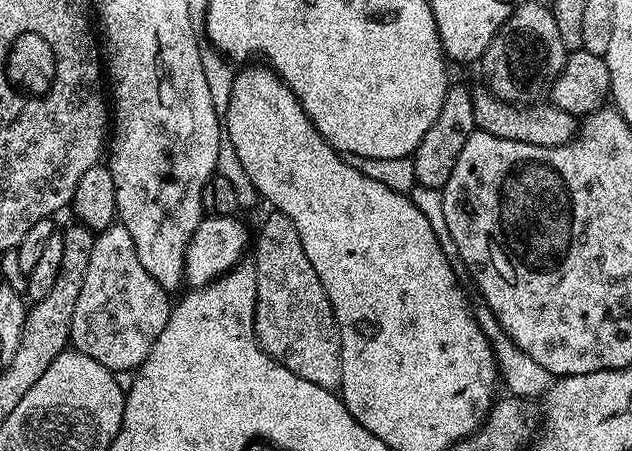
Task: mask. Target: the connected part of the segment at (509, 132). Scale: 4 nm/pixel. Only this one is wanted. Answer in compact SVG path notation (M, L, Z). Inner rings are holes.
M483 85L479 88L476 86L471 96L476 128L485 133L493 133L493 137L505 137L505 141L525 141L529 145L542 147L560 147L571 142L577 134L576 116L565 113L565 109L550 101L519 106L499 98Z

